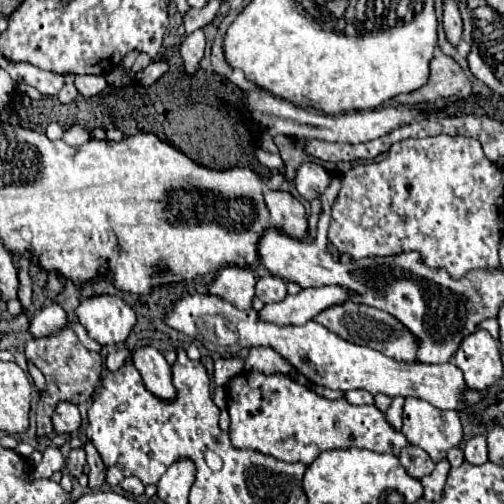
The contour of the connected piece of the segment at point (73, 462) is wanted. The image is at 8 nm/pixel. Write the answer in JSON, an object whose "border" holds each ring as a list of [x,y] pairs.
{"border":[[[83,448],[71,450],[65,466],[67,466],[69,474],[73,474],[75,478],[79,478],[79,476],[83,474],[83,466],[85,466],[85,450],[83,450]]]}

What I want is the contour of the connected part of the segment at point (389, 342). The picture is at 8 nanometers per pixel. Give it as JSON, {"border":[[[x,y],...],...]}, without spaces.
{"border":[[[349,300],[349,302],[343,302],[341,306],[331,306],[329,310],[323,310],[315,320],[349,342],[355,342],[359,346],[369,346],[399,362],[409,362],[409,364],[417,362],[417,348],[419,348],[417,336],[385,310],[365,306],[365,304],[355,304]]]}

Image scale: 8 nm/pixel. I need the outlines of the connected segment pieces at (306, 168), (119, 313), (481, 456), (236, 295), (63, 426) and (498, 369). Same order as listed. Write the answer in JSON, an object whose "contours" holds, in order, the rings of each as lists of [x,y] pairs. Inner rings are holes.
{"contours":[[[[313,162],[301,164],[297,170],[297,176],[295,176],[295,188],[303,202],[311,202],[311,200],[319,198],[325,192],[325,188],[329,186],[329,182],[331,182],[331,176],[327,174],[327,170]]],[[[97,294],[83,298],[75,314],[89,338],[101,346],[123,344],[137,324],[135,310],[117,294]]],[[[485,434],[473,436],[473,438],[465,444],[465,460],[471,462],[471,464],[485,464],[485,462],[489,460]]],[[[225,266],[217,272],[213,284],[209,286],[209,294],[225,298],[239,310],[251,310],[255,298],[255,284],[255,274],[249,268]]],[[[59,402],[53,416],[51,416],[53,428],[59,434],[73,434],[79,430],[81,426],[81,416],[79,416],[79,408],[71,402]]],[[[487,330],[465,336],[453,358],[471,390],[487,390],[503,376],[499,342],[493,340]]]]}

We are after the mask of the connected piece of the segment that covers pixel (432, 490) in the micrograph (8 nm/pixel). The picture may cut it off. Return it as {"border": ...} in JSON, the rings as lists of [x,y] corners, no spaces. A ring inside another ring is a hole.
{"border":[[[441,460],[437,462],[435,470],[429,474],[429,476],[423,476],[421,478],[421,484],[425,488],[425,494],[423,498],[425,500],[437,500],[441,498],[441,492],[443,492],[443,486],[445,486],[445,480],[447,480],[447,474],[449,474],[449,462],[447,460]]]}

